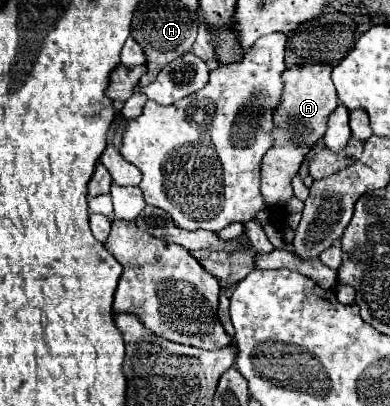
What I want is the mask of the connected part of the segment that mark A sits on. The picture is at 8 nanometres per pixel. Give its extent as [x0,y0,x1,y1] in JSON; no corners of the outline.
[261,64,337,206]

